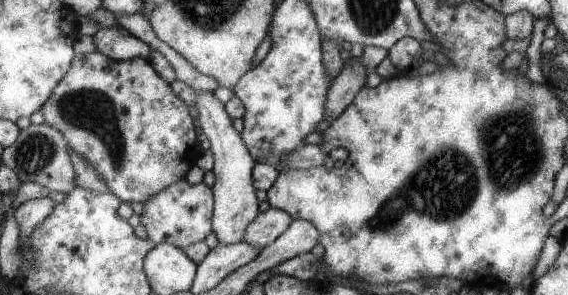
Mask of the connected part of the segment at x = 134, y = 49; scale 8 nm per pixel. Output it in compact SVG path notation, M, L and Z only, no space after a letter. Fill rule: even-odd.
M122 27L99 28L93 35L96 51L112 60L148 59L152 49Z

